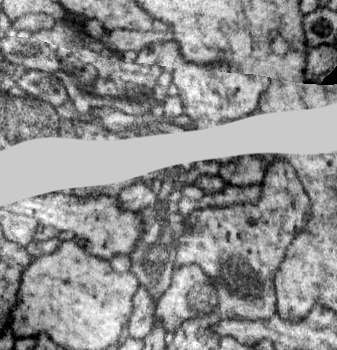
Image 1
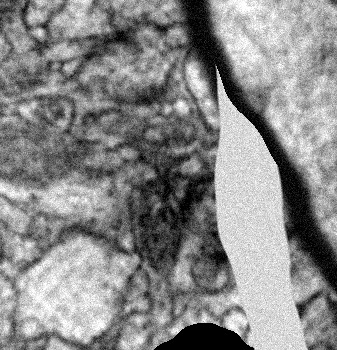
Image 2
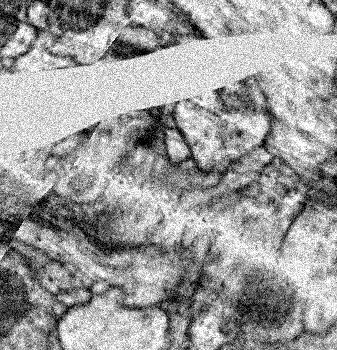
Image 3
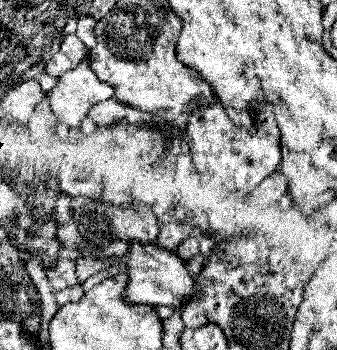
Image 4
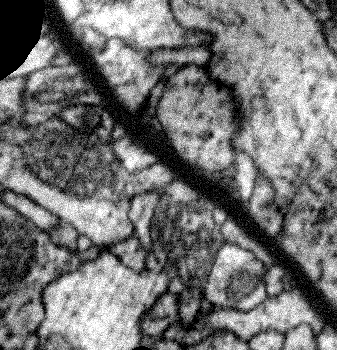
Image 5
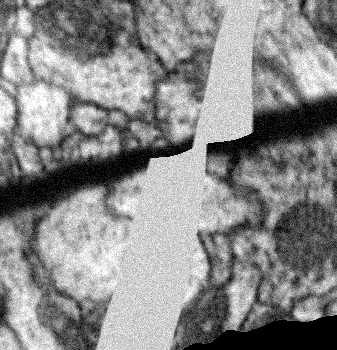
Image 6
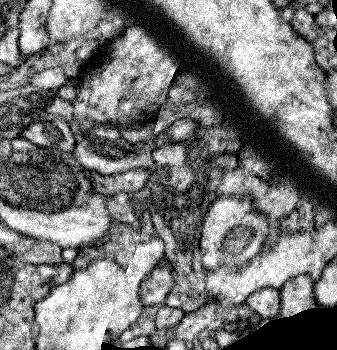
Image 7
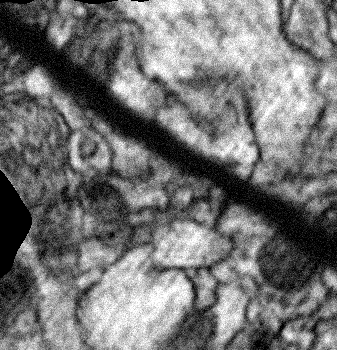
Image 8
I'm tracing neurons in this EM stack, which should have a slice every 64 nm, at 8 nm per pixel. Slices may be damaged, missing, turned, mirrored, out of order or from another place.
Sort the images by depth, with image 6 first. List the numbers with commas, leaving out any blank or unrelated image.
6, 8, 4, 3, 1, 2, 5, 7

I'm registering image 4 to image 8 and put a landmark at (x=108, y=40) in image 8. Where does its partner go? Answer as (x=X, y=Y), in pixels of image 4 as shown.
(x=147, y=22)

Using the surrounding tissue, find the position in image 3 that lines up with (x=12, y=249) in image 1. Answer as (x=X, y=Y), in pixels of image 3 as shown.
(x=42, y=296)

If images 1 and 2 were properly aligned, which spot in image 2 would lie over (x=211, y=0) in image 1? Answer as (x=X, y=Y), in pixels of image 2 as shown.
(x=251, y=21)

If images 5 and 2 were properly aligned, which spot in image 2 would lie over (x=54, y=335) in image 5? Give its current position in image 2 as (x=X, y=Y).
(x=28, y=320)

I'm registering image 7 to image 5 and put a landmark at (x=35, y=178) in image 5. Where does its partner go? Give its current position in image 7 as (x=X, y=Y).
(x=3, y=205)

